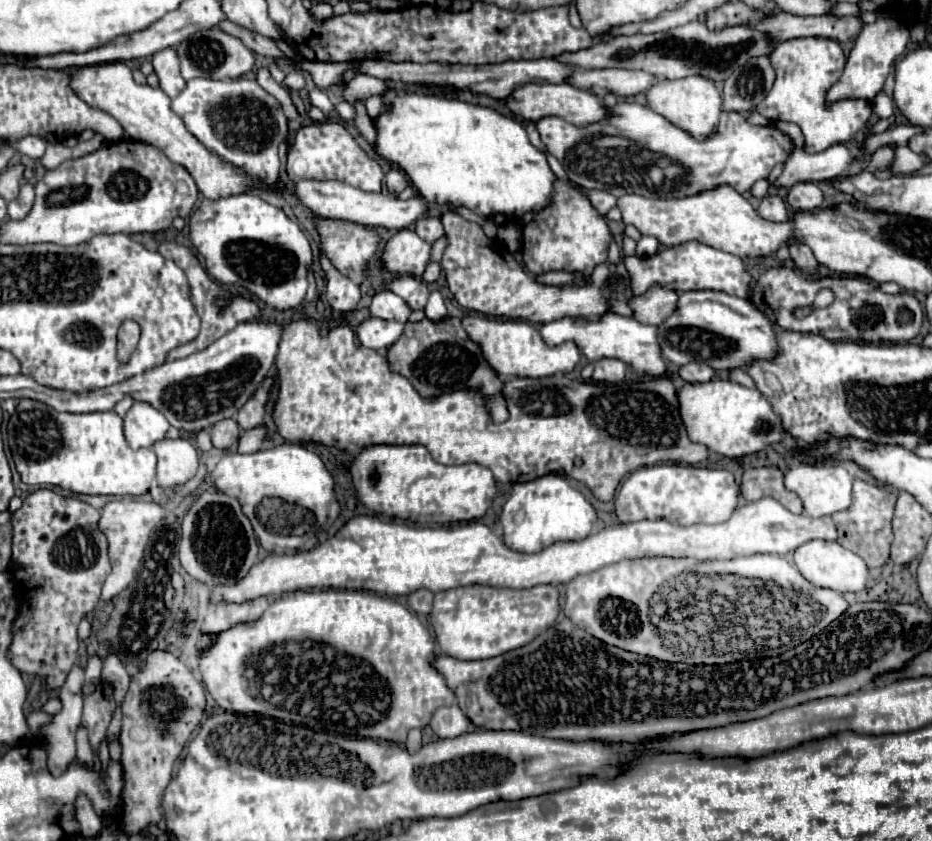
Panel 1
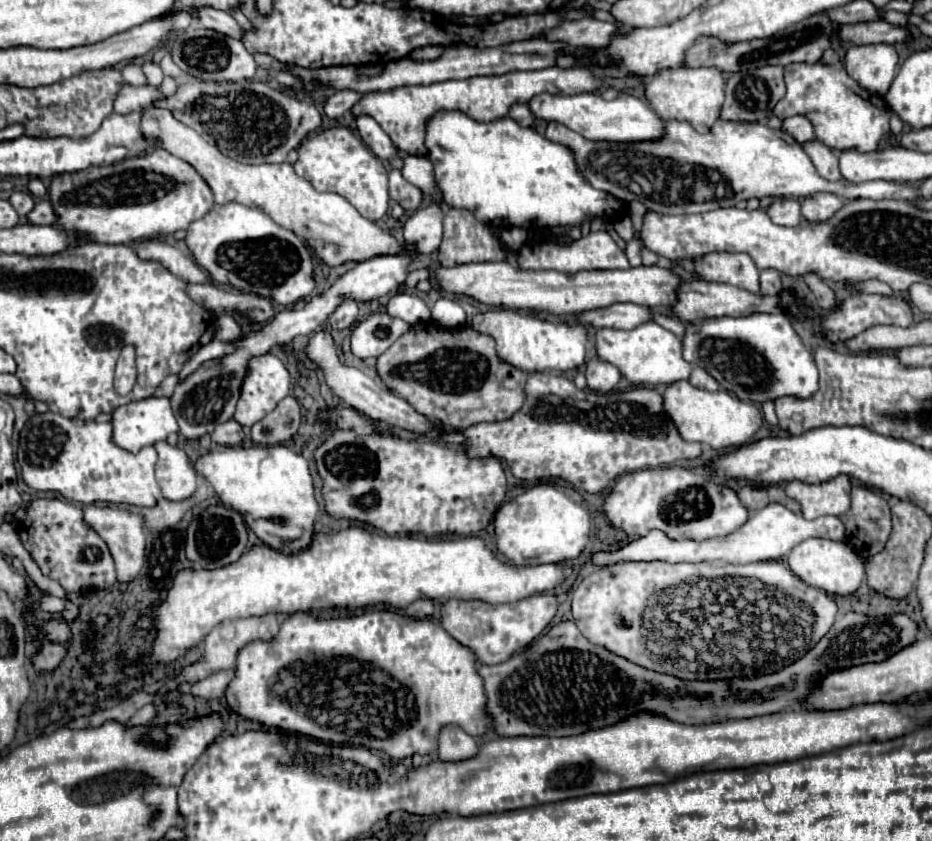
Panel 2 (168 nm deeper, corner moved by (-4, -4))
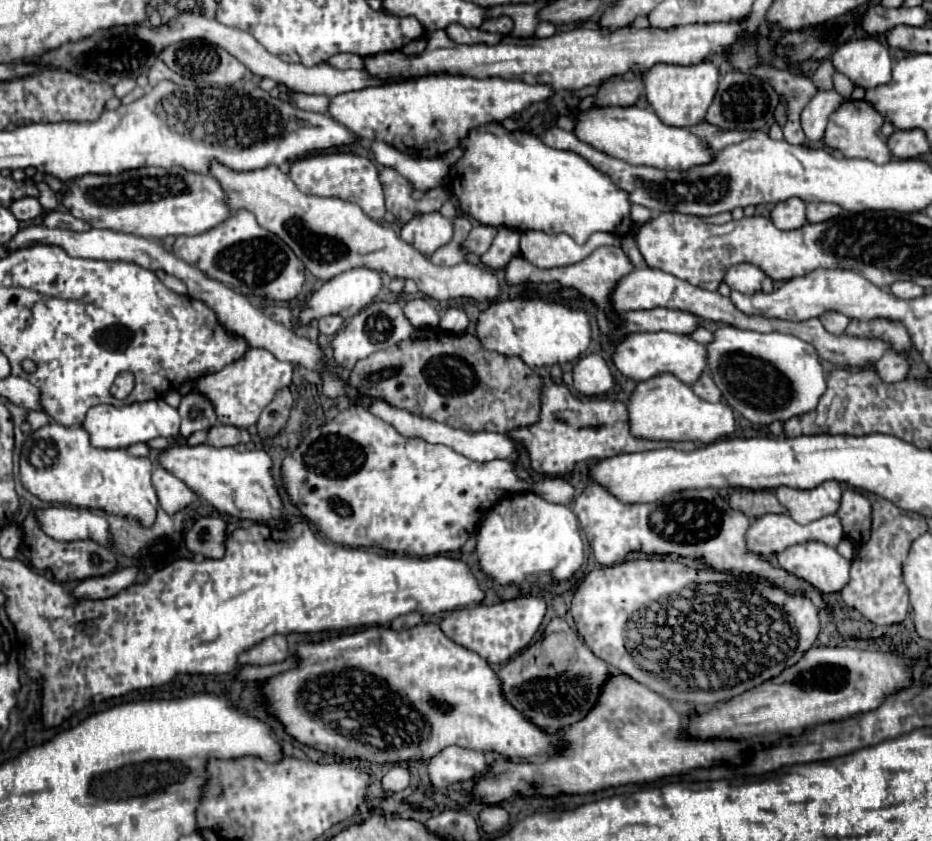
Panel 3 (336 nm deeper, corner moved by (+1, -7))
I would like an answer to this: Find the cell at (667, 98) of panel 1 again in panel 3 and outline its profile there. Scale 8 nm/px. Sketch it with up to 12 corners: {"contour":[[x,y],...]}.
{"contour":[[654,65],[646,101],[664,125],[698,125],[718,65]]}

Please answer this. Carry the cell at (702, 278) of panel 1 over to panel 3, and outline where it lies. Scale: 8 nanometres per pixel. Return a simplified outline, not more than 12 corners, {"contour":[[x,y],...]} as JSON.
{"contour":[[740,263],[724,273],[732,291],[752,295],[766,275]]}

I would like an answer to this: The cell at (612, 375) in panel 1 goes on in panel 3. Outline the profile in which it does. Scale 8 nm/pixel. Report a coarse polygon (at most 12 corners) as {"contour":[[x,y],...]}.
{"contour":[[598,353],[576,363],[574,387],[588,397],[612,389],[610,367]]}

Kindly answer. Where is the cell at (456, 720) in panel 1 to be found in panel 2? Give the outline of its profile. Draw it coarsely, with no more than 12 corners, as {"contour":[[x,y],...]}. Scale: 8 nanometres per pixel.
{"contour":[[457,726],[439,734],[439,760],[473,758],[479,746]]}

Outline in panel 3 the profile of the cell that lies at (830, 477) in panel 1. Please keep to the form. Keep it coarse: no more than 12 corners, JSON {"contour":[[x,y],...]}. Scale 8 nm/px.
{"contour":[[826,481],[810,491],[778,487],[776,497],[806,525],[834,515],[842,489]]}

